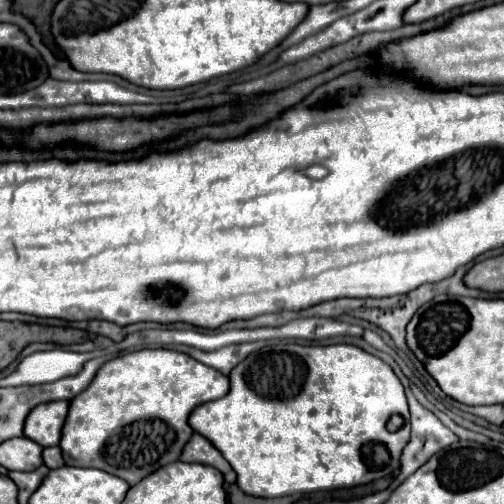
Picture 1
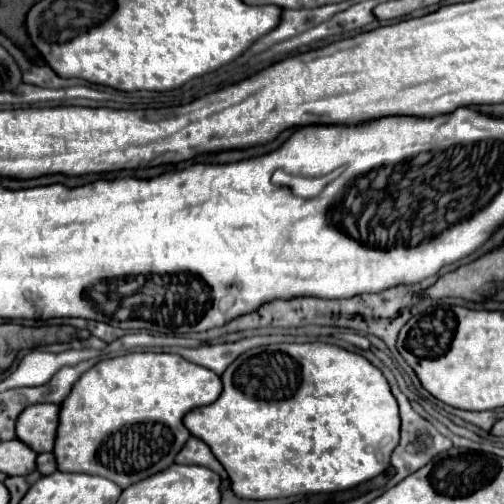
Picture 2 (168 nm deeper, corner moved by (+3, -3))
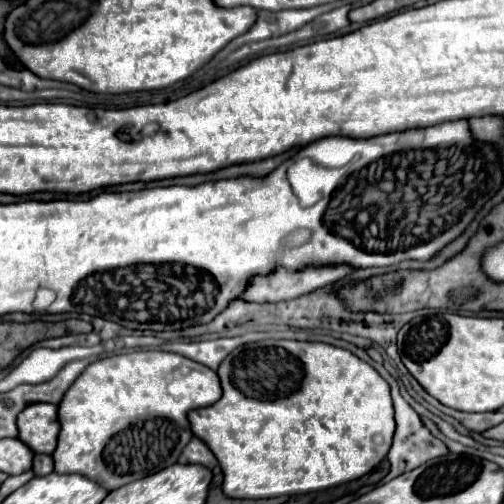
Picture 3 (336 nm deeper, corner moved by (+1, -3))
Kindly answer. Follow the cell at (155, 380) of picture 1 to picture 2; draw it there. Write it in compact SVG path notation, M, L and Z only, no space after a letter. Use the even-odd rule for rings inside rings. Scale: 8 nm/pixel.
M129 353L99 361L85 375L81 375L77 385L61 403L59 429L53 449L57 467L59 471L101 475L117 483L121 489L127 489L129 485L173 465L175 455L191 437L183 425L185 413L217 401L221 391L223 385L219 375L173 353Z

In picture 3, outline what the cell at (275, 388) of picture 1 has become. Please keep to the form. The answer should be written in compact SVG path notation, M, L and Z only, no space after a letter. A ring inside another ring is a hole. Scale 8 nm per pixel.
M261 339L247 343L243 347L237 347L223 359L223 363L217 369L217 375L221 379L223 387L223 397L203 409L195 409L189 413L189 423L191 431L195 437L203 439L207 447L213 451L217 457L221 471L223 471L223 493L233 499L269 499L269 497L279 497L279 495L297 495L297 493L311 493L311 491L323 491L329 487L337 487L343 483L349 483L353 479L363 477L371 469L375 469L381 459L387 455L395 431L395 421L393 421L393 401L389 395L389 385L387 381L365 361L349 353L347 349L333 347L327 343L309 343L309 341L289 341L289 339Z

